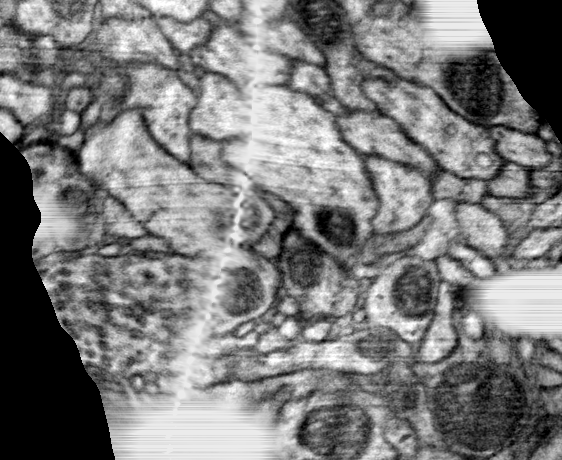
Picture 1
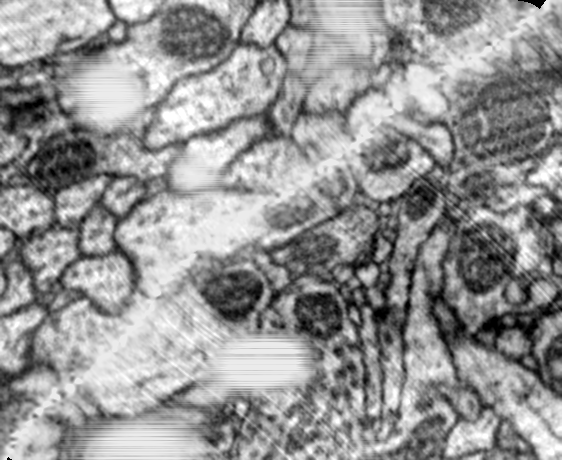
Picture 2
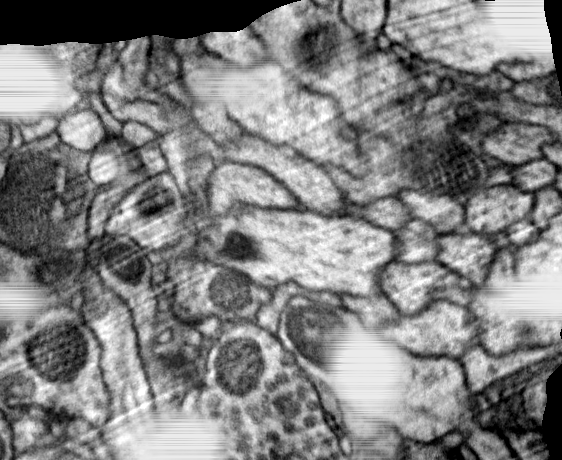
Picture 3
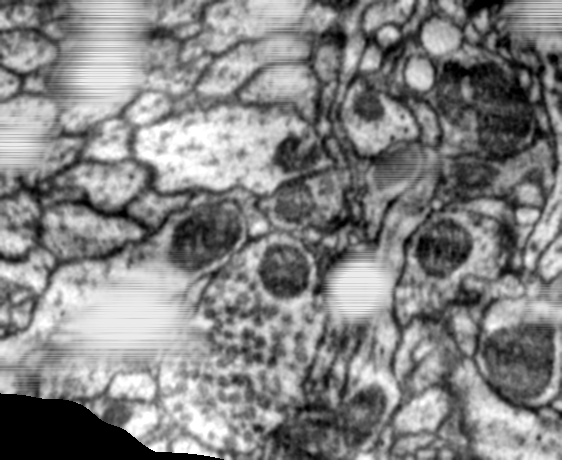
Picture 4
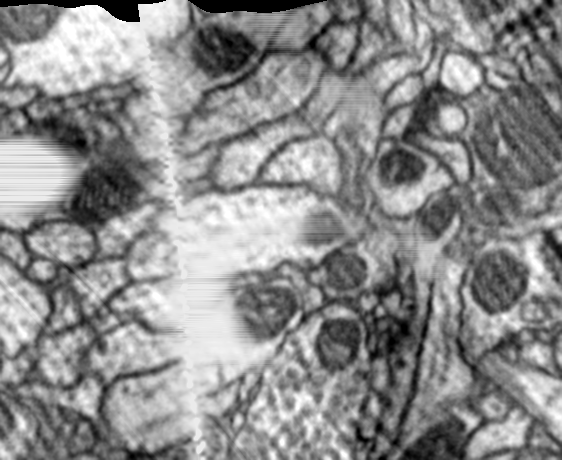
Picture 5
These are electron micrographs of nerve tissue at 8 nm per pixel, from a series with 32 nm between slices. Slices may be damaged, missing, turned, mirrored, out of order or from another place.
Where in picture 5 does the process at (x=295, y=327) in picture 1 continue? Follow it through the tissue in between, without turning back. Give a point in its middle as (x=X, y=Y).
(x=393, y=300)

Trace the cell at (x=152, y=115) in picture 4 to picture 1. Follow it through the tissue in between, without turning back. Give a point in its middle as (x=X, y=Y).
(x=310, y=77)

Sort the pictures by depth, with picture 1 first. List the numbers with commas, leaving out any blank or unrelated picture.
1, 2, 5, 3, 4

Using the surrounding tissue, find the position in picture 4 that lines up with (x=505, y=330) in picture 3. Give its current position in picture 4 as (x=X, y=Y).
(x=3, y=236)

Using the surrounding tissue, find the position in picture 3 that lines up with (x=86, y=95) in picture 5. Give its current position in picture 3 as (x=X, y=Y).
(x=452, y=72)

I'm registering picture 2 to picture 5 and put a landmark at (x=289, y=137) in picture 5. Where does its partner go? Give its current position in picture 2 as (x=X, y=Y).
(x=258, y=137)

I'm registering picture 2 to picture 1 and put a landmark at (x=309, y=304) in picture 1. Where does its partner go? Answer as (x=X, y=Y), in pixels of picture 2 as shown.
(x=351, y=252)

